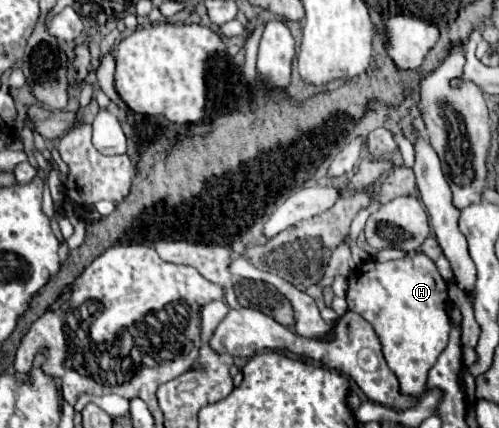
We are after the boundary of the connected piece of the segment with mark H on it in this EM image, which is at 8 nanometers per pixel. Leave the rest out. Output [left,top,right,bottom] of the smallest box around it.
[348,253,450,397]

